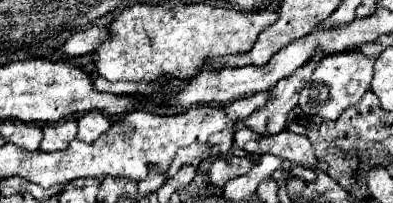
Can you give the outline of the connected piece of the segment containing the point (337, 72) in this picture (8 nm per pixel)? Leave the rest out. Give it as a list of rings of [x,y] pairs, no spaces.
[[[342,51],[336,55],[326,55],[314,69],[310,81],[306,83],[306,89],[302,89],[298,107],[304,115],[310,117],[322,117],[336,121],[348,107],[356,105],[360,97],[370,89],[372,81],[372,69],[374,69],[376,57],[366,57],[364,53],[354,51]]]

